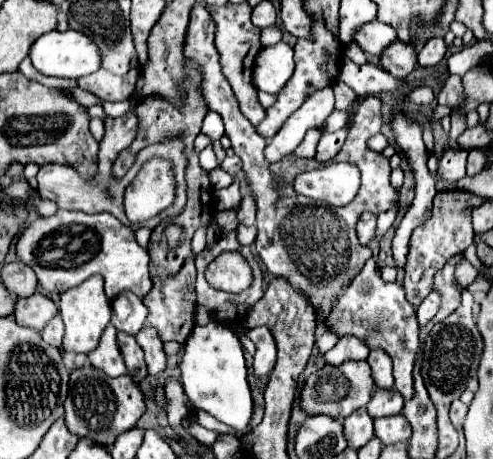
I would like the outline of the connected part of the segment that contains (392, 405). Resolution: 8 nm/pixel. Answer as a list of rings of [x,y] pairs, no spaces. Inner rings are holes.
[[[376,389],[372,393],[372,399],[370,399],[366,409],[376,419],[376,417],[388,417],[388,415],[400,413],[402,405],[404,405],[404,399],[402,399],[402,395],[398,395],[398,391],[394,391],[394,389],[390,389],[390,391]]]

